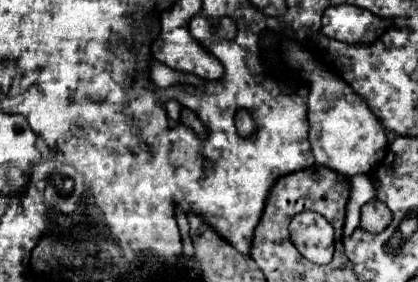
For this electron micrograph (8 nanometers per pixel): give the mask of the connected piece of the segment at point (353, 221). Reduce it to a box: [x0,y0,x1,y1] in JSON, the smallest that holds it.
[344,174,376,236]

